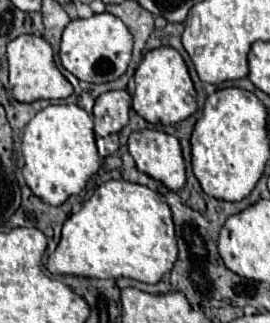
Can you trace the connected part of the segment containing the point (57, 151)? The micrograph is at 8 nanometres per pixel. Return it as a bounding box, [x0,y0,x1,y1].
[16,105,100,207]

